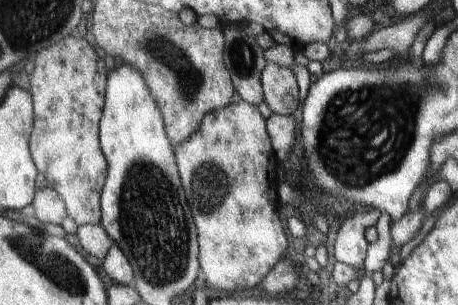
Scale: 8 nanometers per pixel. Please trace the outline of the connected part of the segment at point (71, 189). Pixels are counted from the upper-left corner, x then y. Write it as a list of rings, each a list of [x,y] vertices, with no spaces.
[[[67,36],[37,53],[35,68],[30,78],[30,95],[34,106],[33,128],[29,139],[30,153],[46,179],[49,188],[61,196],[68,216],[78,225],[100,225],[100,194],[107,174],[107,162],[100,147],[99,125],[108,71],[104,59],[99,58],[94,48],[85,40]]]

